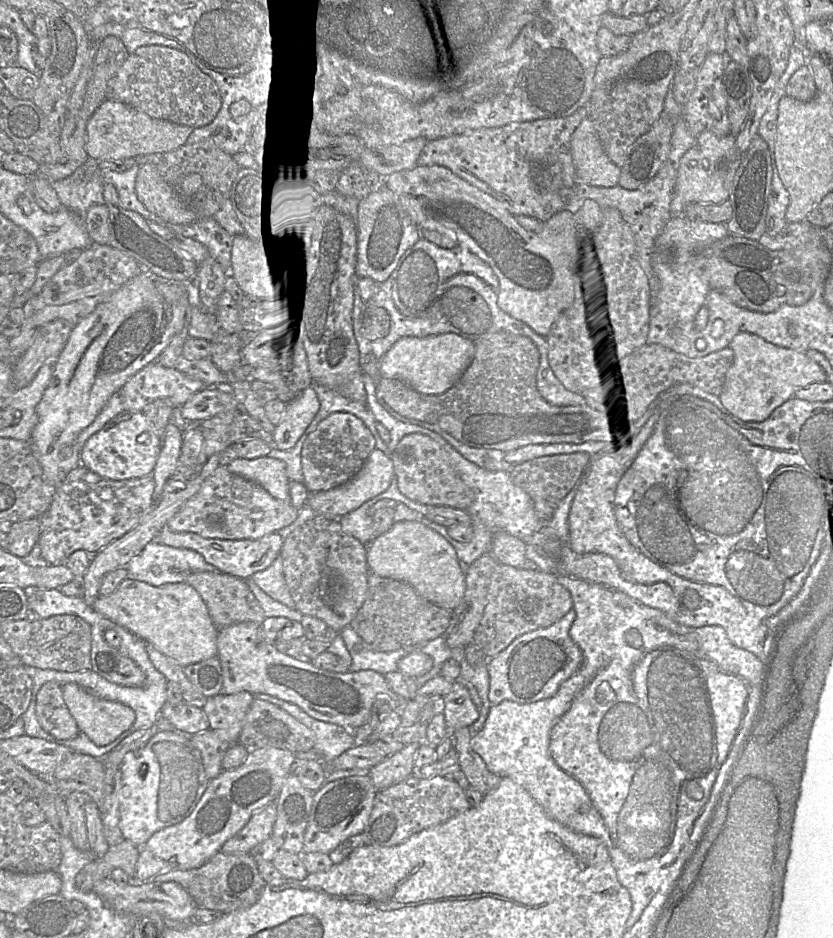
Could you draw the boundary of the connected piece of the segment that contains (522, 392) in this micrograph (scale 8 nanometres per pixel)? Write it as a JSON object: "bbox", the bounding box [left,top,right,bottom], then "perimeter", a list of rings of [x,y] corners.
{"bbox":[376,332,626,454],"perimeter":[[[496,332],[474,342],[475,353],[466,370],[457,382],[442,394],[425,395],[417,392],[398,379],[379,376],[376,381],[376,397],[388,411],[394,410],[401,416],[438,425],[463,444],[500,450],[505,454],[532,444],[573,443],[588,441],[609,443],[626,436],[626,430],[614,424],[602,412],[586,405],[555,406],[546,402],[536,386],[539,353],[531,339],[509,332]]]}

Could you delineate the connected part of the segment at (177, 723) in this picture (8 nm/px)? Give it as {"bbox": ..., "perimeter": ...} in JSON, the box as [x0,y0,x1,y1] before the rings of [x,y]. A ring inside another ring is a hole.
{"bbox":[161,703,210,736],"perimeter":[[[182,703],[175,707],[162,708],[161,716],[172,723],[178,731],[194,736],[210,728],[203,709]]]}

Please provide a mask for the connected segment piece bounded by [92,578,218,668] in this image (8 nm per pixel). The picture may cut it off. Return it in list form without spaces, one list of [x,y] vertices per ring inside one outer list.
[[[126,578],[110,595],[100,595],[92,608],[138,636],[182,668],[217,656],[218,630],[201,596],[187,583],[155,587]]]

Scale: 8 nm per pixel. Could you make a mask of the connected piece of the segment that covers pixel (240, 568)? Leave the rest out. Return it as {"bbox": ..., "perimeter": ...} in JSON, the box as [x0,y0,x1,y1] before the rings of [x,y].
{"bbox":[154,528,284,580],"perimeter":[[[163,528],[154,539],[155,542],[163,545],[196,551],[219,572],[242,580],[247,580],[255,573],[267,569],[279,556],[284,544],[283,540],[278,533],[271,533],[258,539],[205,539],[196,534],[174,533],[167,528]]]}

